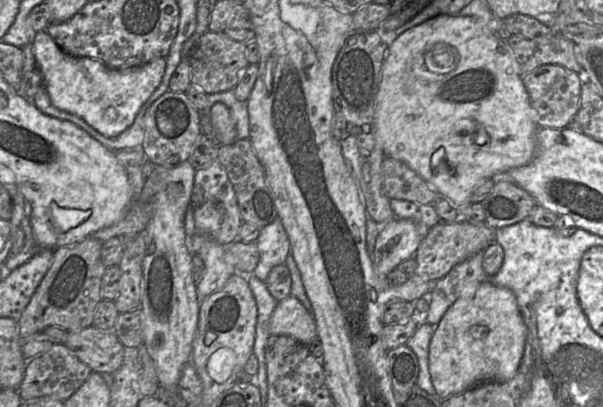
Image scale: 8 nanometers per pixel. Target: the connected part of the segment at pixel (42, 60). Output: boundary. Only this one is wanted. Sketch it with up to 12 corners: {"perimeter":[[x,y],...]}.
{"perimeter":[[32,44],[51,103],[106,137],[132,125],[166,59],[113,69]]}

